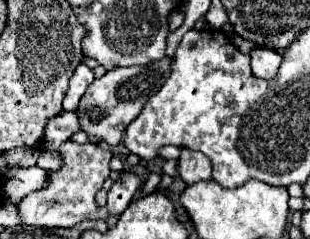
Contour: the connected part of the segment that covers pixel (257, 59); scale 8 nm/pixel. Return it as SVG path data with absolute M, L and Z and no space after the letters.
M253 48L249 56L251 56L253 74L257 78L265 78L265 80L275 78L277 68L281 64L281 54L277 50L271 50L271 48Z

